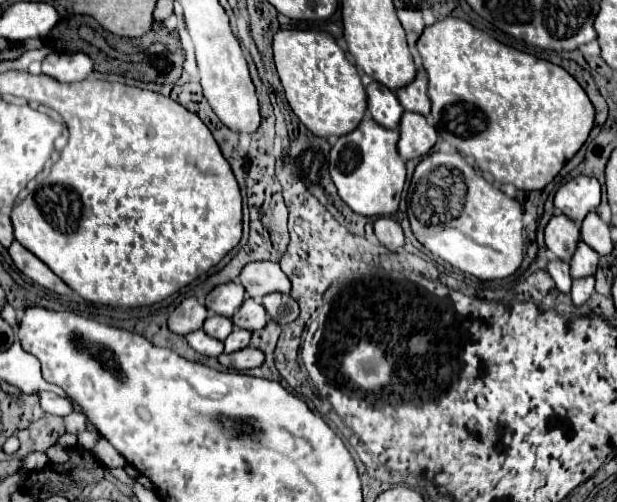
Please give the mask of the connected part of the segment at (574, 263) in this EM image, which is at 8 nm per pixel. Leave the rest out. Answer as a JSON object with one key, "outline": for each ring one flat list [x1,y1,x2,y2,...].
{"outline":[[579,241,571,259,571,277,579,279,579,277,595,275,597,261,599,261,599,255,589,245,585,245,585,241]]}

